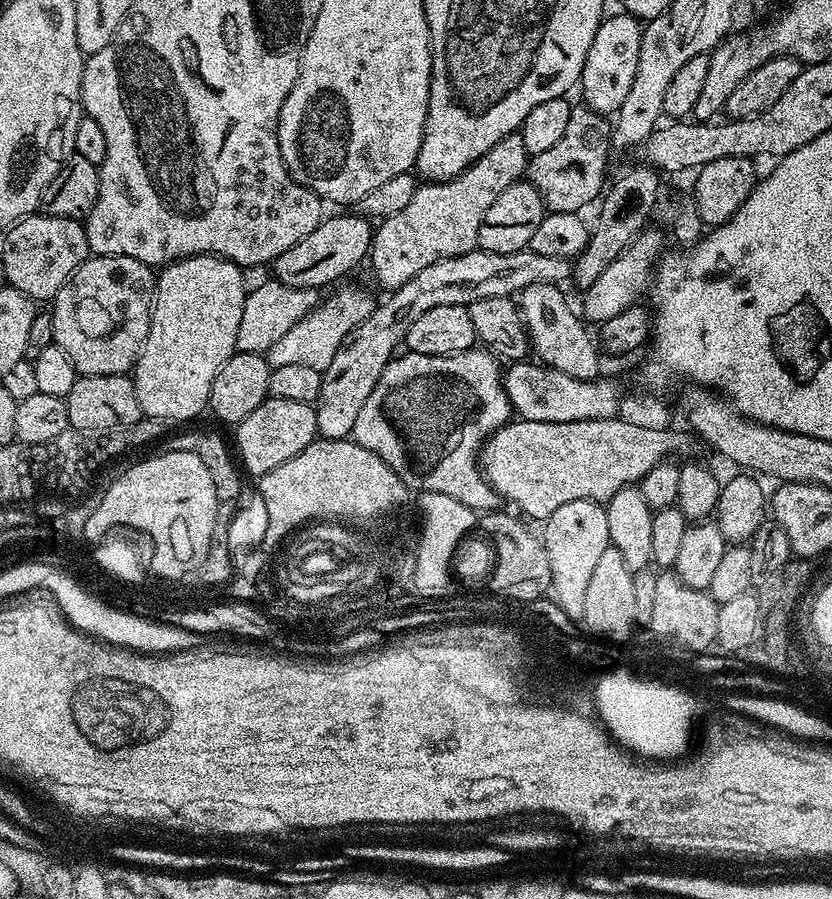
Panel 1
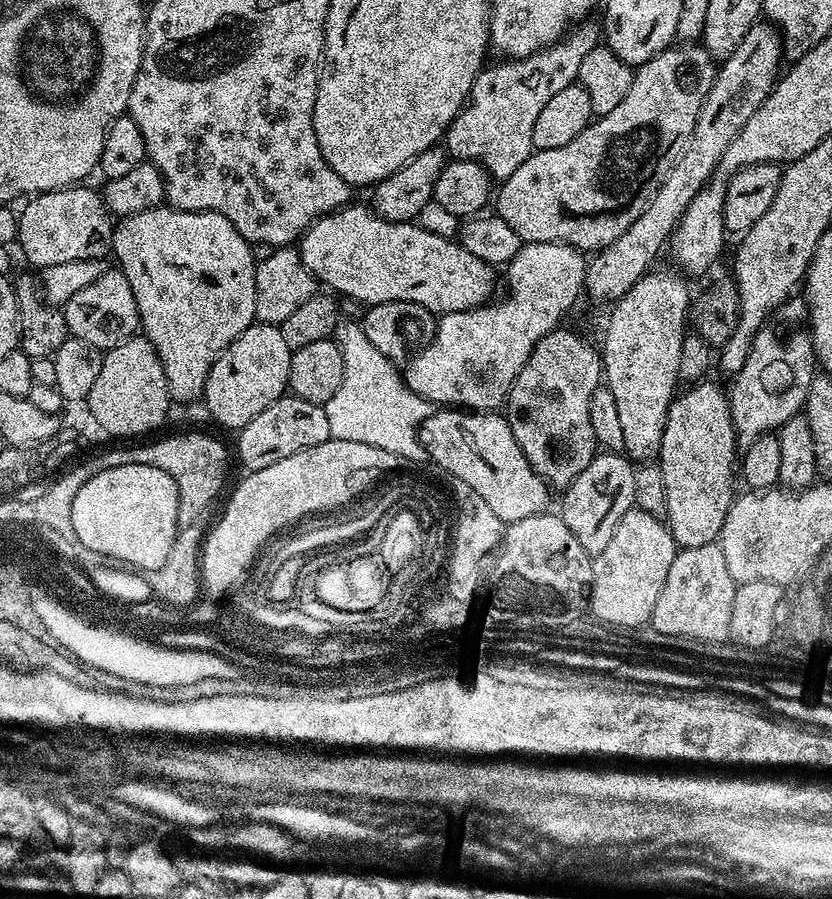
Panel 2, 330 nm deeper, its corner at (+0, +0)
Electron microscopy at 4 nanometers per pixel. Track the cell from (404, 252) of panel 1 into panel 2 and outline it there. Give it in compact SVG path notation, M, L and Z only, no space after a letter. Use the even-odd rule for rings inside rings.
M592 22L581 23L571 34L541 52L520 60L509 59L493 68L481 68L468 103L444 133L442 144L447 155L457 160L478 162L493 181L503 182L510 178L510 174L514 174L514 170L518 170L518 166L522 166L534 151L532 139L538 113L550 98L554 98L554 94L558 94L558 90L566 90L566 86L579 81L582 58L601 43L601 29L588 23Z

